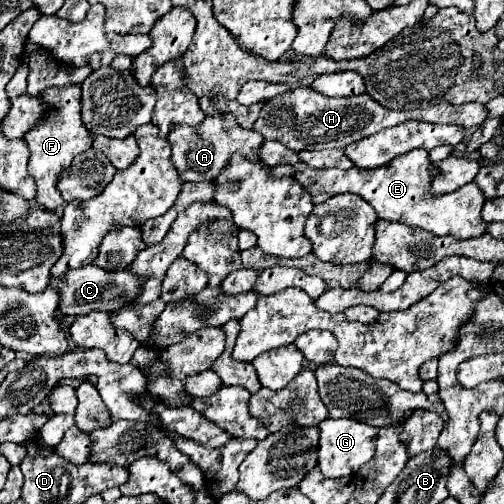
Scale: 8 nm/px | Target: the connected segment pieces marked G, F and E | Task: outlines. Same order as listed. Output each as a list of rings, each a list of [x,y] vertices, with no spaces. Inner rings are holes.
[[[324,419],[318,425],[320,429],[320,443],[318,443],[318,467],[324,477],[338,479],[346,475],[354,475],[360,465],[372,459],[374,445],[376,445],[376,433],[378,429],[372,429],[370,425],[364,425],[360,421],[348,421],[348,419]]]
[[[60,87],[60,89],[50,89],[50,93],[44,95],[44,101],[58,107],[60,113],[56,117],[48,117],[48,121],[42,121],[40,125],[32,127],[24,139],[30,145],[30,161],[28,161],[28,173],[34,177],[36,181],[36,205],[48,211],[56,211],[64,205],[64,199],[58,191],[58,181],[62,177],[62,173],[70,167],[72,159],[90,149],[92,145],[92,135],[90,131],[84,127],[82,117],[80,117],[80,87]]]
[[[264,141],[264,145],[260,147],[262,161],[270,167],[274,163],[294,165],[296,181],[304,185],[304,189],[312,195],[314,203],[322,203],[328,197],[338,195],[338,193],[356,193],[376,209],[376,215],[380,219],[412,225],[412,227],[418,227],[436,235],[452,235],[456,239],[468,239],[468,237],[480,237],[488,229],[488,223],[484,223],[480,217],[484,195],[474,183],[468,183],[462,189],[456,189],[448,195],[428,197],[430,159],[428,159],[428,151],[424,149],[412,149],[400,157],[394,157],[388,165],[382,165],[378,169],[360,169],[354,165],[352,169],[346,169],[346,171],[344,169],[314,169],[310,165],[304,165],[296,157],[294,151],[280,153],[280,159],[276,161],[278,149],[284,149],[284,145],[280,145],[278,141]],[[420,197],[426,197],[426,199],[420,199]]]

